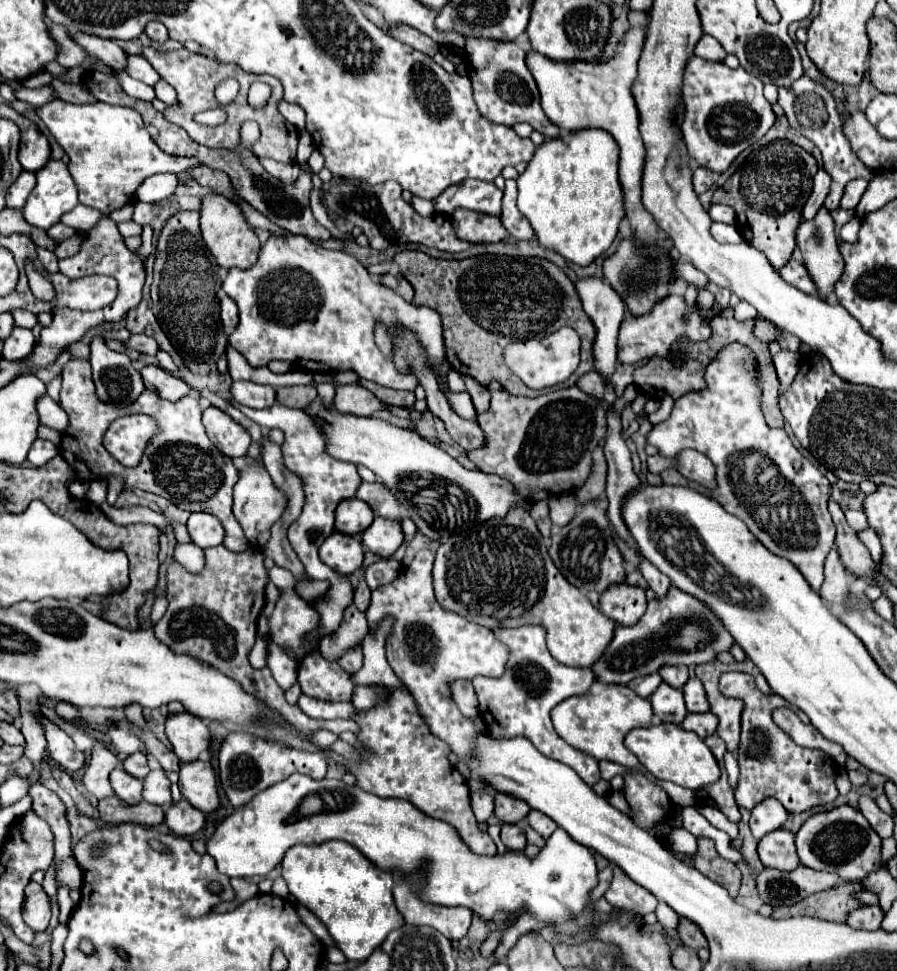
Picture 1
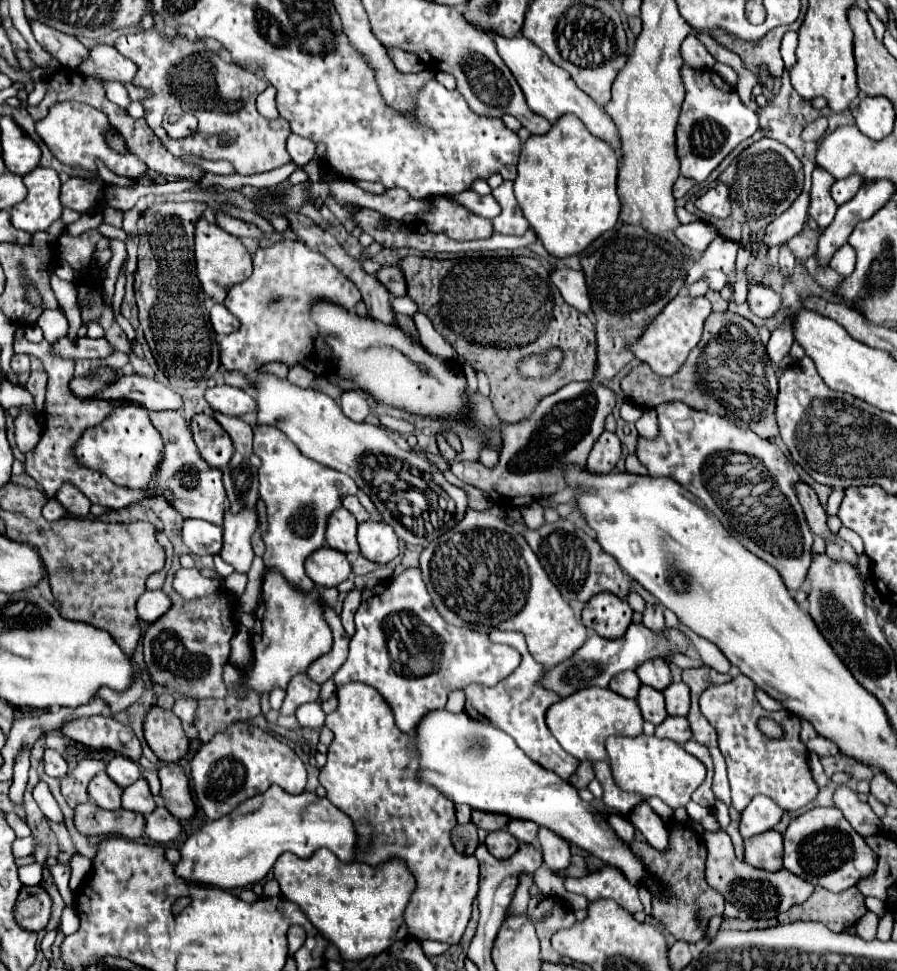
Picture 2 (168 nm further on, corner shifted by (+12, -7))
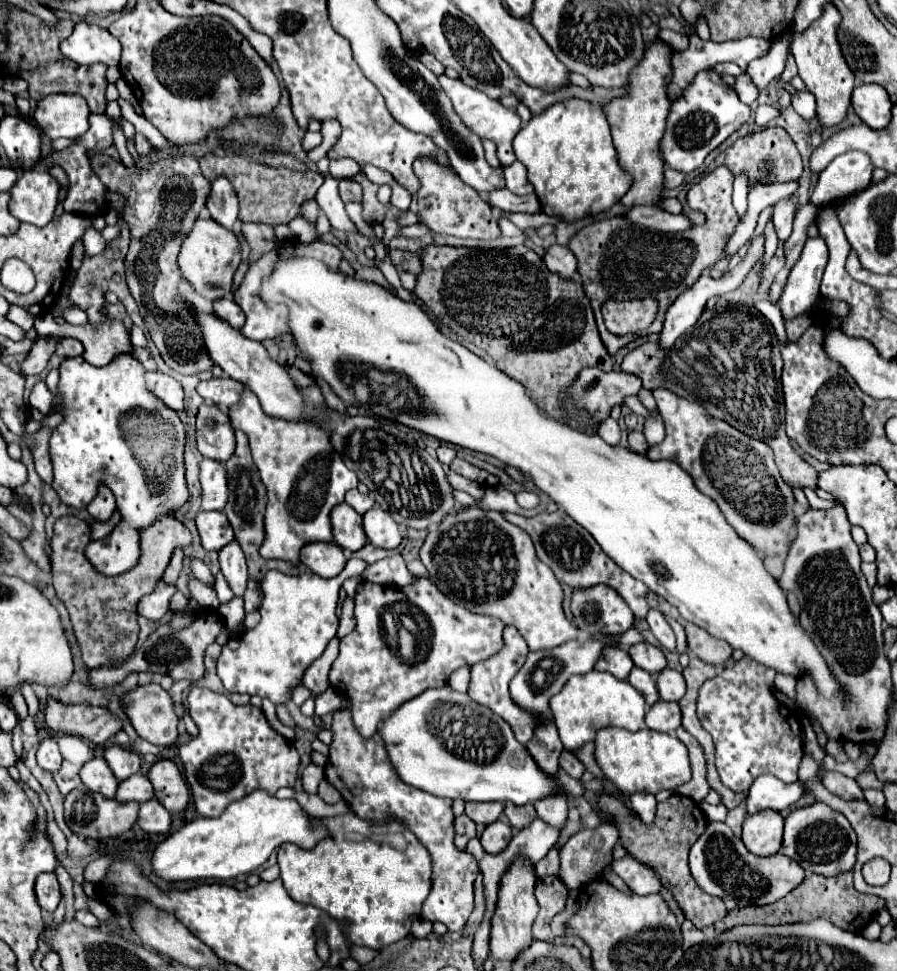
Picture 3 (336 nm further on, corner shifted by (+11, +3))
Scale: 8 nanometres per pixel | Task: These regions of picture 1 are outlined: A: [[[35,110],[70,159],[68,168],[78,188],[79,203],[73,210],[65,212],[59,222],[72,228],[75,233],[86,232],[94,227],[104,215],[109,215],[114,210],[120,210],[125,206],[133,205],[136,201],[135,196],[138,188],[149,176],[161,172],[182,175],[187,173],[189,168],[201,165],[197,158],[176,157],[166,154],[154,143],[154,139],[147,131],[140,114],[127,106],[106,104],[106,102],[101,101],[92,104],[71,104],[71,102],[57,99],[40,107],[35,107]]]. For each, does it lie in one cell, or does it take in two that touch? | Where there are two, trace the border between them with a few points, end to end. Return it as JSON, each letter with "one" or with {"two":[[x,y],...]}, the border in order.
{"A":{"two":[[79,203],[94,207],[103,215]]}}

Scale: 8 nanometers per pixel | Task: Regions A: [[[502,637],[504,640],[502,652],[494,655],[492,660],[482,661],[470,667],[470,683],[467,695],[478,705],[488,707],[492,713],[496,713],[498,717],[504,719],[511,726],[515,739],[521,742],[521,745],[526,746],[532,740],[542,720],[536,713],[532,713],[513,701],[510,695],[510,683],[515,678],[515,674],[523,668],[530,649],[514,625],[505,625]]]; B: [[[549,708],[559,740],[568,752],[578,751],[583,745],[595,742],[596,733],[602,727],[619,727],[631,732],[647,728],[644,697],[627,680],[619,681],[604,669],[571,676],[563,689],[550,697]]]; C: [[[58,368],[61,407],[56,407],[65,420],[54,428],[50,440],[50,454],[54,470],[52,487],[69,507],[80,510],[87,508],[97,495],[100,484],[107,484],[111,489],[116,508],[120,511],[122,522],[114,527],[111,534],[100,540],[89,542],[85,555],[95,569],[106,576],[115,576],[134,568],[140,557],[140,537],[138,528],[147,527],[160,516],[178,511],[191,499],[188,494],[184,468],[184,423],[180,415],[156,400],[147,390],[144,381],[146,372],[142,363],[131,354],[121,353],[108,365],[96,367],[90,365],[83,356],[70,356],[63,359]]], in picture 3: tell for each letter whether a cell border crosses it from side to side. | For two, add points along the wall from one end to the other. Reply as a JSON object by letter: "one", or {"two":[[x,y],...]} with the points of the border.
{"A":"one","B":"one","C":"one"}

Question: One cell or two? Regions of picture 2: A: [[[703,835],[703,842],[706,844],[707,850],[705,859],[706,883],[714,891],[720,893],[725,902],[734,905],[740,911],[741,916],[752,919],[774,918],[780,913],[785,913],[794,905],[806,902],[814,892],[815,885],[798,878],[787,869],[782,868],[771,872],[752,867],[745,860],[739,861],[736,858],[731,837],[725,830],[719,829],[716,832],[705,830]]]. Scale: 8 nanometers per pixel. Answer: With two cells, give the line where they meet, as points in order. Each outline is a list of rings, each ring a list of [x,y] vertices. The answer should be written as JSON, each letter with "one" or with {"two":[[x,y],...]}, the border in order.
{"A":"one"}

